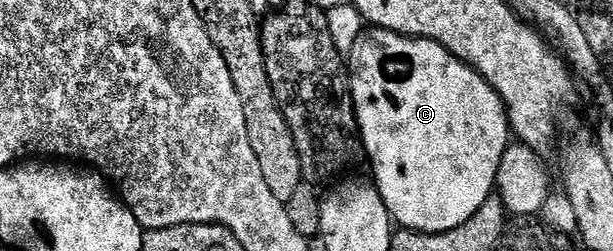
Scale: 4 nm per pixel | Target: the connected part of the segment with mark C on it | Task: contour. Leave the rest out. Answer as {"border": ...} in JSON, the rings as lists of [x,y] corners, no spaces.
{"border":[[[381,29],[363,30],[362,38],[354,46],[352,52],[352,90],[354,93],[354,112],[358,115],[358,130],[362,132],[362,144],[366,146],[366,158],[369,166],[374,166],[373,182],[384,197],[384,205],[390,211],[391,220],[399,228],[412,231],[447,231],[456,229],[484,205],[486,199],[491,198],[498,182],[500,157],[504,157],[506,148],[512,142],[510,121],[506,117],[506,106],[502,99],[467,63],[461,63],[455,55],[448,53],[440,44],[431,39],[415,39],[408,35],[399,35],[397,31]]]}

